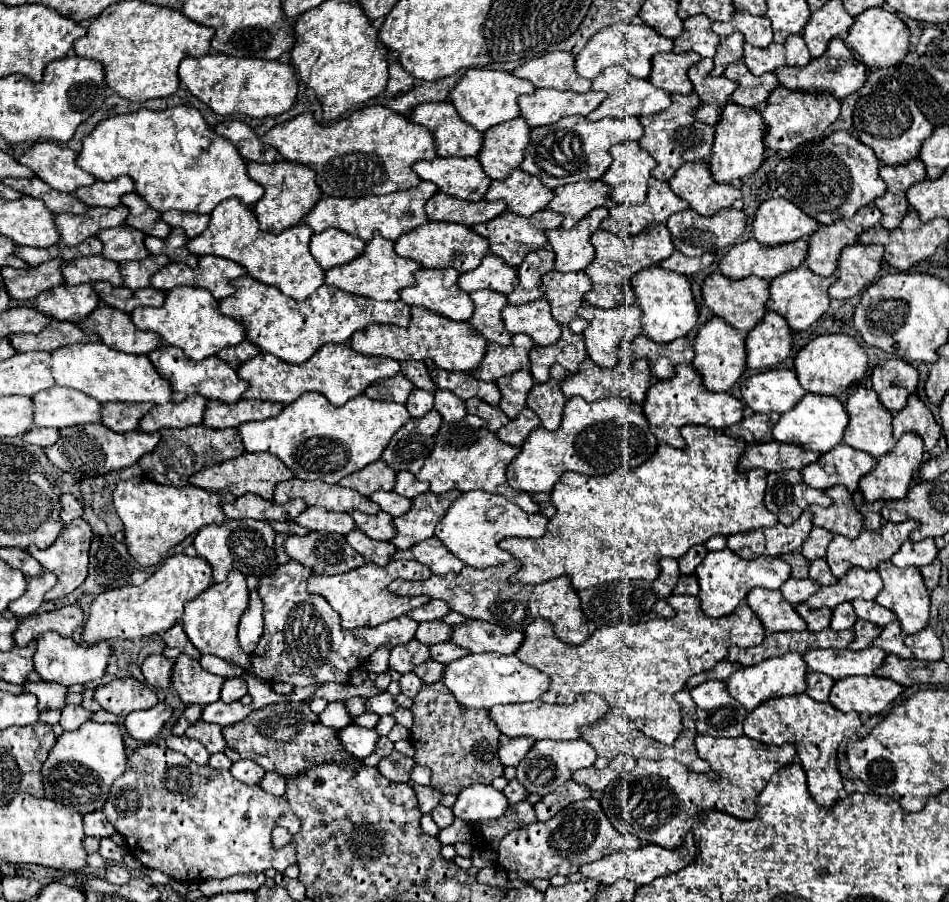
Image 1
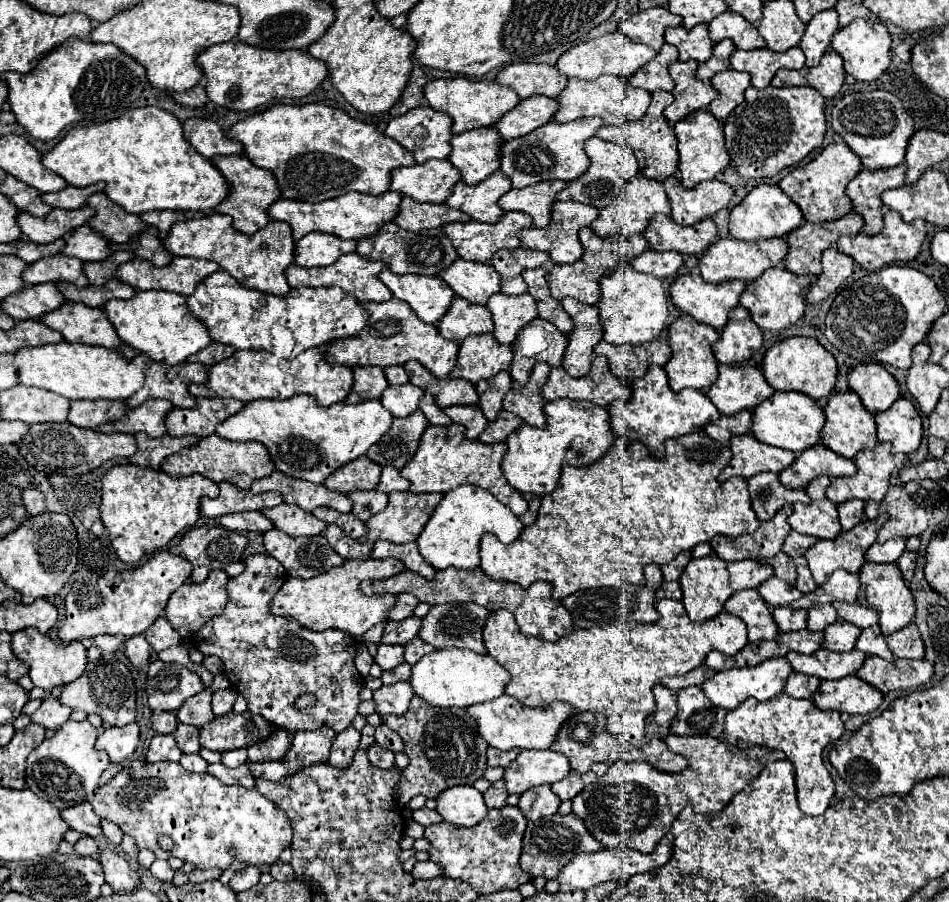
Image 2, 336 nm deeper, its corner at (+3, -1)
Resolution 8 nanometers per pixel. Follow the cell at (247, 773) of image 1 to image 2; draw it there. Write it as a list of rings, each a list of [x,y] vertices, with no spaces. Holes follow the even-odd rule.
[[[234,749],[234,751],[226,751],[222,753],[222,763],[226,767],[240,767],[246,763],[246,749]]]

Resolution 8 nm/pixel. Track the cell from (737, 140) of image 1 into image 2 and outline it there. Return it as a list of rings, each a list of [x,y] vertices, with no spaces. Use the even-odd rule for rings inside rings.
[[[700,109],[690,113],[686,119],[680,119],[674,125],[674,133],[678,139],[678,179],[684,189],[696,187],[700,181],[714,179],[716,173],[724,171],[730,165],[730,155],[724,147],[724,133],[722,133],[722,123],[708,111]]]

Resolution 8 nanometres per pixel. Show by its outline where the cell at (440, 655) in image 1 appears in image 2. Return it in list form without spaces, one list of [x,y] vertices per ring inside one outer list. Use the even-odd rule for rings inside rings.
[[[416,637],[416,639],[412,639],[410,643],[404,645],[404,661],[410,663],[410,665],[414,665],[422,655],[426,655],[430,651],[434,651],[434,647],[428,645],[428,643],[422,643],[422,639]]]

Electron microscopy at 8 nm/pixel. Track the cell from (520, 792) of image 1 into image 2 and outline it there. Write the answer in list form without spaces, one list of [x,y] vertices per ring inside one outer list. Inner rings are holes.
[[[502,779],[496,781],[496,783],[492,783],[490,789],[484,793],[484,801],[486,801],[486,805],[490,809],[492,807],[496,807],[496,809],[504,807],[506,805],[506,797],[508,797],[508,791],[506,791],[506,785],[504,785]]]

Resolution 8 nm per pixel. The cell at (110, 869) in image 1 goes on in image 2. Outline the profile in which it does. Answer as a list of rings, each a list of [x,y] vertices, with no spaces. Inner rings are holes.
[[[82,837],[78,839],[78,843],[74,843],[74,853],[76,855],[84,855],[84,857],[90,857],[90,855],[98,855],[100,849],[96,845],[96,841],[92,837]]]

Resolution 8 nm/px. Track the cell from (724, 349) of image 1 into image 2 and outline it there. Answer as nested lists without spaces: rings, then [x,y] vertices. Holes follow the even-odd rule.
[[[680,315],[670,327],[668,327],[668,345],[672,349],[670,361],[664,365],[664,371],[668,373],[668,383],[674,393],[692,387],[692,389],[704,389],[710,387],[718,377],[718,361],[714,359],[712,343],[718,339],[718,331],[714,327],[708,327],[704,323],[694,321],[688,315]]]

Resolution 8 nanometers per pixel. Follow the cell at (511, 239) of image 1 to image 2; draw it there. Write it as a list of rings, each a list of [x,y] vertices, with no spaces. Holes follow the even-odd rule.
[[[510,211],[504,213],[502,219],[498,219],[498,223],[492,225],[478,221],[448,223],[446,227],[442,227],[442,231],[446,233],[448,239],[452,239],[452,245],[462,259],[486,263],[498,249],[520,247],[516,233],[530,225],[532,225],[530,215]]]

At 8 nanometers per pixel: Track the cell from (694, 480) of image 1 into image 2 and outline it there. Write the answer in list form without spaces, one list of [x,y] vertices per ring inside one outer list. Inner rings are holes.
[[[688,433],[678,439],[666,439],[664,449],[664,457],[654,459],[640,443],[626,443],[626,437],[618,437],[604,459],[580,469],[562,467],[556,491],[542,497],[536,521],[524,527],[514,543],[504,545],[492,533],[482,535],[482,571],[496,581],[512,581],[524,589],[534,581],[546,581],[552,585],[552,597],[564,599],[576,591],[596,587],[620,589],[622,585],[644,584],[642,569],[648,563],[664,565],[678,553],[690,551],[714,535],[740,537],[758,529],[760,521],[752,511],[746,479],[732,477],[722,485],[716,481],[718,473],[732,459],[730,447],[704,433]]]

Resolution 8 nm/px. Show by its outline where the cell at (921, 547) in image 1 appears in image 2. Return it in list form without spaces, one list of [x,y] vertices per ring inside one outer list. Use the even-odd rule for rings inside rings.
[[[888,539],[886,543],[874,543],[870,553],[866,551],[866,561],[874,563],[894,563],[904,553],[904,539]]]

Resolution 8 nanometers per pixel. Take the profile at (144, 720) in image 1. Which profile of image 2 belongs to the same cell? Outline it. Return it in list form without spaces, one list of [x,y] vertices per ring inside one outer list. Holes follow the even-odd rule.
[[[130,723],[126,727],[108,727],[96,739],[96,749],[106,751],[110,761],[118,765],[134,753],[138,745],[138,735],[140,735],[140,729],[136,723]]]

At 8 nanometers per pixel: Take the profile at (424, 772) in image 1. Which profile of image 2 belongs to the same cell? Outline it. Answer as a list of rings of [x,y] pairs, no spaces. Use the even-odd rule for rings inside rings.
[[[380,723],[376,727],[376,743],[390,749],[390,751],[394,751],[394,753],[402,751],[402,739],[396,733],[392,733],[384,723]]]

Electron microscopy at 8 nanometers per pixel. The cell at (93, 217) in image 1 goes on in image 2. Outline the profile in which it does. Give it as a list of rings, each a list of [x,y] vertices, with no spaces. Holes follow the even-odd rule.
[[[90,207],[80,209],[52,209],[46,217],[32,217],[26,213],[18,215],[18,225],[22,233],[34,241],[34,243],[50,243],[54,239],[64,237],[66,233],[74,231],[76,227],[88,223],[88,219],[94,215]]]

